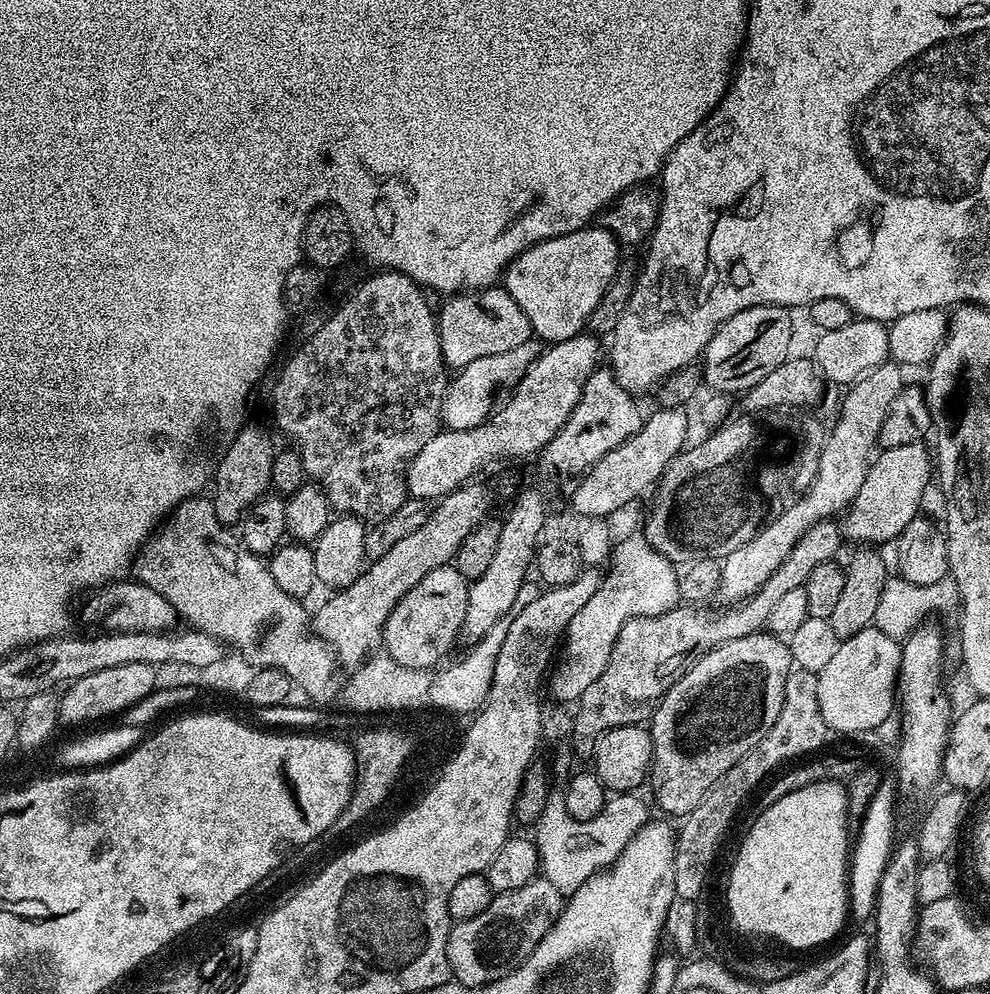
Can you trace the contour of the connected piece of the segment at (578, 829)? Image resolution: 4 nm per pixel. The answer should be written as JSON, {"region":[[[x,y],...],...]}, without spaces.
{"region":[[[553,791],[548,797],[545,808],[541,810],[540,816],[534,823],[534,829],[536,829],[534,843],[540,855],[540,872],[543,879],[548,880],[550,886],[554,886],[554,890],[558,890],[567,898],[574,895],[596,872],[609,868],[626,850],[626,846],[632,841],[634,834],[638,834],[640,827],[647,824],[650,819],[647,806],[638,797],[639,795],[636,794],[613,795],[605,803],[602,814],[598,814],[598,818],[590,818],[590,822],[578,822],[574,818],[570,818],[570,814],[566,810],[563,791]]]}

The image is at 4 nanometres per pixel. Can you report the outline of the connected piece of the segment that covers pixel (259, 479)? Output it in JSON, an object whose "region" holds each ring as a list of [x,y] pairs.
{"region":[[[248,424],[228,444],[224,457],[214,464],[214,484],[216,493],[210,496],[216,517],[221,524],[232,526],[247,512],[255,500],[269,491],[271,485],[271,466],[277,453],[272,450],[272,440],[264,428],[256,424]]]}

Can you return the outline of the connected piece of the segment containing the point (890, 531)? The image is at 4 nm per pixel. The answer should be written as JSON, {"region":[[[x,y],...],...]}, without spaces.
{"region":[[[923,443],[907,444],[906,446],[894,446],[885,448],[869,463],[866,482],[862,482],[862,487],[852,500],[846,515],[842,520],[842,532],[860,546],[881,546],[889,540],[895,541],[906,530],[906,526],[915,516],[921,515],[920,503],[924,500],[924,491],[928,488],[928,483],[934,480],[934,456],[931,451],[924,449]]]}

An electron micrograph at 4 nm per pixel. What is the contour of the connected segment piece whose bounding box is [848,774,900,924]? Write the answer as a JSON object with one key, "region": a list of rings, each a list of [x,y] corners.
{"region":[[[892,774],[883,775],[878,790],[867,806],[863,816],[862,829],[856,833],[849,861],[849,913],[852,919],[860,924],[873,917],[876,909],[876,896],[880,889],[882,874],[888,865],[892,850],[896,844],[894,832],[896,830],[896,790],[900,784]]]}

